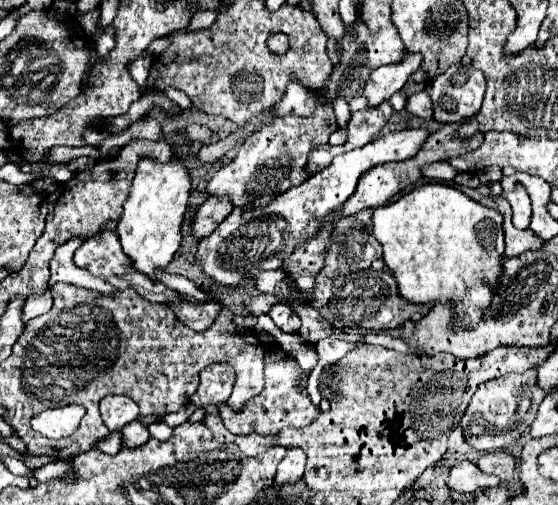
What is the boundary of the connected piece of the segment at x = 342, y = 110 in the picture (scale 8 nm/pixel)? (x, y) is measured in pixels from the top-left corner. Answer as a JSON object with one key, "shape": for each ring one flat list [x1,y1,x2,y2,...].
{"shape":[[345,98,335,99,333,102,333,110,335,110,335,116,337,116,337,126,339,126,339,130,345,130,347,128,347,120,349,120,349,116,351,116,351,110,349,110,349,104,345,102]]}

